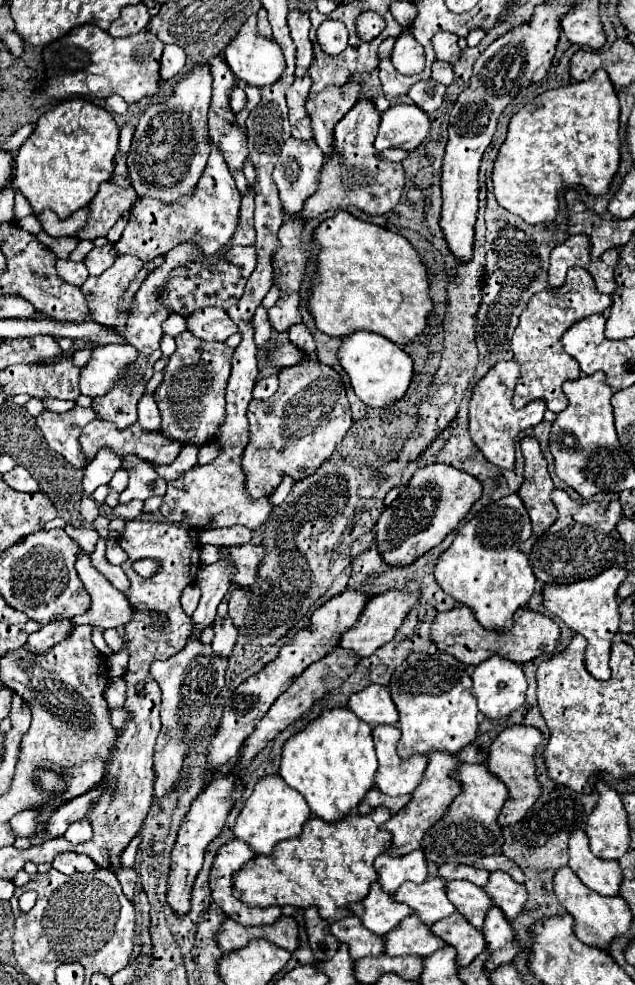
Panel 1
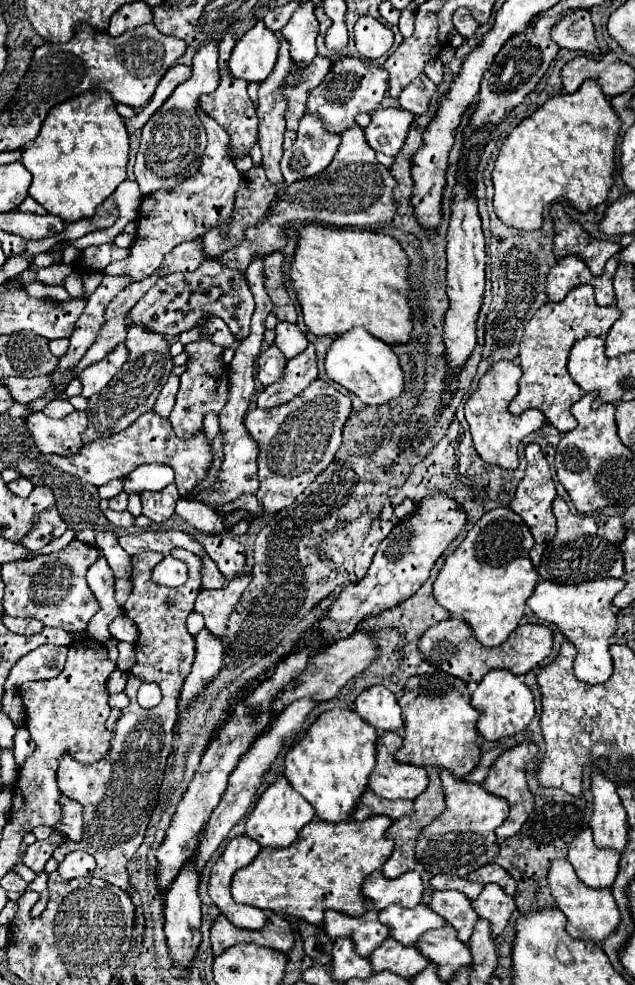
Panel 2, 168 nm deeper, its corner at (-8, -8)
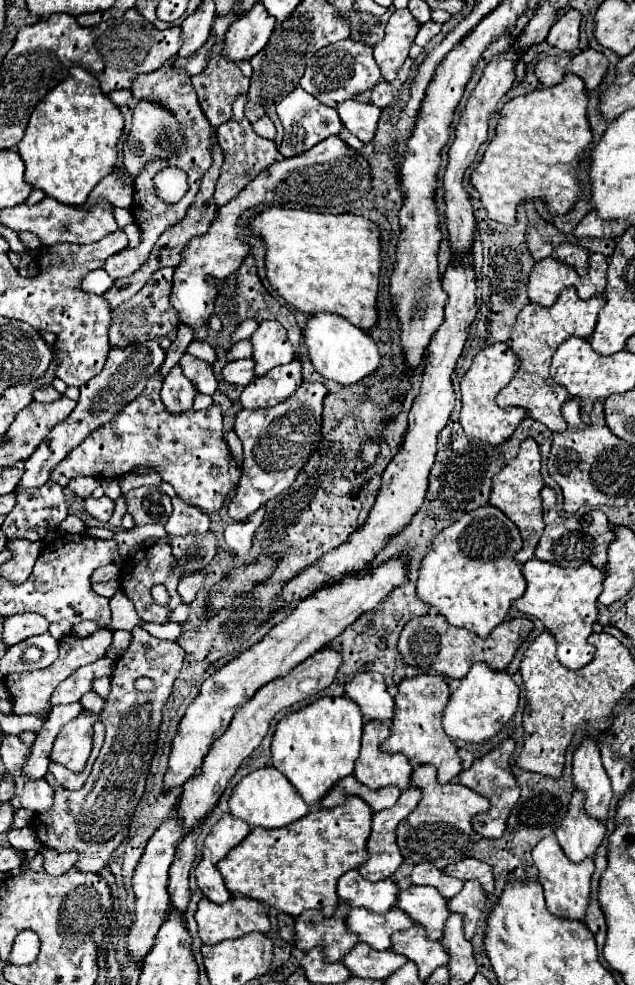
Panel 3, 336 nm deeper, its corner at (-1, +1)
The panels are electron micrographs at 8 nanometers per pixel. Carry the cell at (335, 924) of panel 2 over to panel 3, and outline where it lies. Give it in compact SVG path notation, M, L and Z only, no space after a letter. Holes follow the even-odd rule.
M343 902L331 918L323 918L319 914L313 916L313 910L305 910L295 920L295 948L309 952L313 946L319 946L325 962L341 960L357 944L357 936L345 926L347 912L349 906Z

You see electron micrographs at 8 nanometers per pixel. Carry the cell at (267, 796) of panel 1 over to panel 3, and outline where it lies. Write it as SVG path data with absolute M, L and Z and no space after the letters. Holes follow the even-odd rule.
M267 766L267 768L253 770L233 788L229 798L229 810L233 816L245 820L251 828L257 828L257 826L283 828L303 818L309 812L309 806L305 804L301 794L293 788L293 784L289 784L289 780L283 778L279 770L275 770L273 766Z

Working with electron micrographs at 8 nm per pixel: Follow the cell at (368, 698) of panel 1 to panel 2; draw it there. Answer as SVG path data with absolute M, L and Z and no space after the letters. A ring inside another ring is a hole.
M370 687L362 691L356 699L356 713L370 723L378 733L394 731L404 733L404 723L400 717L400 705L396 697L386 687Z

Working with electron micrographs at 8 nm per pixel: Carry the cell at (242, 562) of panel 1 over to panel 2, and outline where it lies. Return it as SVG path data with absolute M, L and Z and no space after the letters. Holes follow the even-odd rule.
M198 533L196 539L204 545L210 559L218 565L220 573L226 579L234 579L236 575L246 573L246 549L240 541L234 537L222 533L222 535L206 535Z

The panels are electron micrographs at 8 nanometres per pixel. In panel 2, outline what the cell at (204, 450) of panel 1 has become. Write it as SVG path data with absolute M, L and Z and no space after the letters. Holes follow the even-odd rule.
M170 483L168 487L164 487L162 491L150 493L150 491L142 491L142 515L150 517L154 523L162 523L166 521L176 507L176 501L180 499L178 491L176 491L176 483Z

